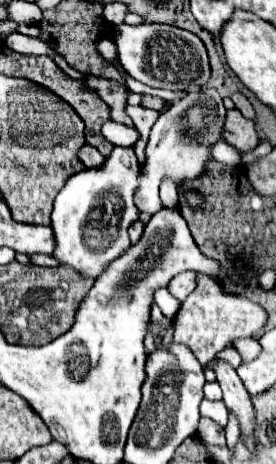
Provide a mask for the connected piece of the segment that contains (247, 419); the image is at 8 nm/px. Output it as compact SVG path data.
M217 360L213 366L213 372L217 376L217 382L223 390L223 402L241 422L241 434L245 438L245 444L253 448L253 428L255 428L255 412L251 404L251 396L247 394L241 378L237 376L235 368L229 362Z

